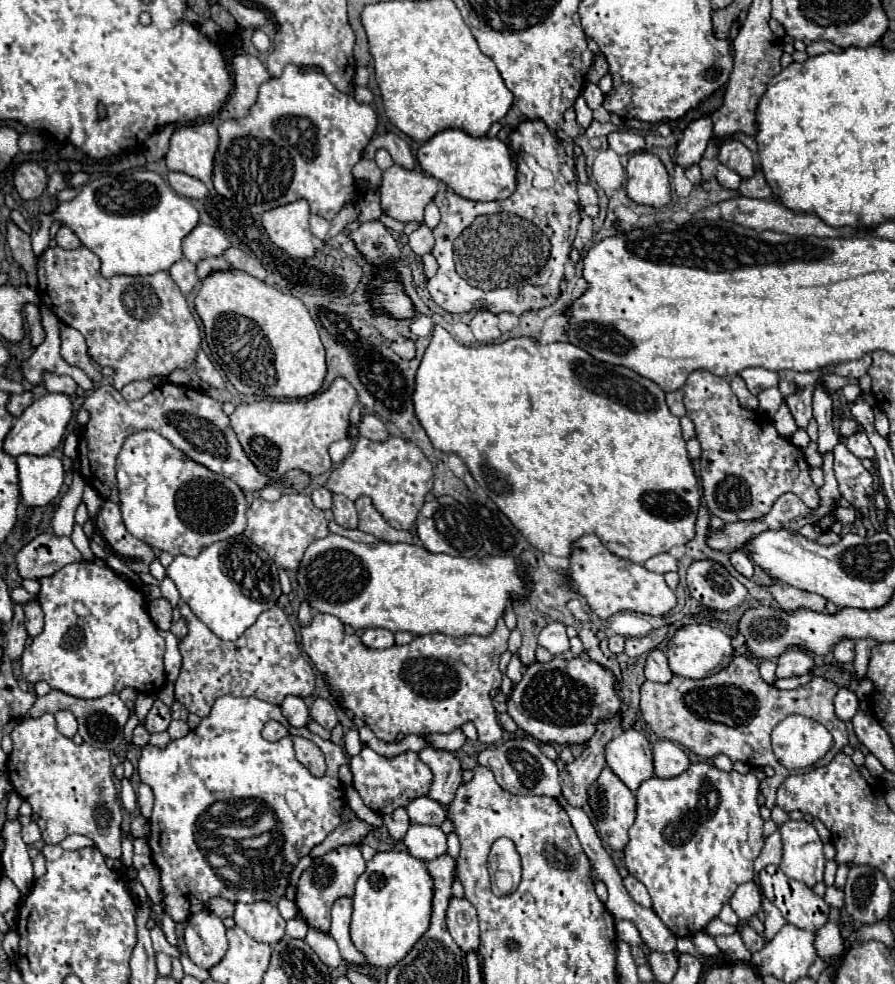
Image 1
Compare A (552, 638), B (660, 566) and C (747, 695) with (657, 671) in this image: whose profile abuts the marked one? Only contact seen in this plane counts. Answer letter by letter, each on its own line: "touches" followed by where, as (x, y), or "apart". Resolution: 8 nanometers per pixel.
A: apart
B: apart
C: touches (660, 683)

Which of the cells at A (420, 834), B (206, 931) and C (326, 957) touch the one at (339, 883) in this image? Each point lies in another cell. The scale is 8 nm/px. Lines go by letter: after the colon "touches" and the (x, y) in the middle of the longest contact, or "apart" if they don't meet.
A: apart
B: apart
C: touches (317, 929)

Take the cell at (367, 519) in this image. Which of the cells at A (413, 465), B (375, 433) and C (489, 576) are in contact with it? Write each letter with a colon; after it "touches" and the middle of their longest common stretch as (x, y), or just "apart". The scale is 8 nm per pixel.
A: touches (382, 515)
B: apart
C: touches (398, 542)

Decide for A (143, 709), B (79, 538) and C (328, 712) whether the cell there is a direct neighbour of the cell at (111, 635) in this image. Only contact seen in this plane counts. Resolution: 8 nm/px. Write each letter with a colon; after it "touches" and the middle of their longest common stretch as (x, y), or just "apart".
A: touches (147, 694)
B: touches (87, 561)
C: apart

